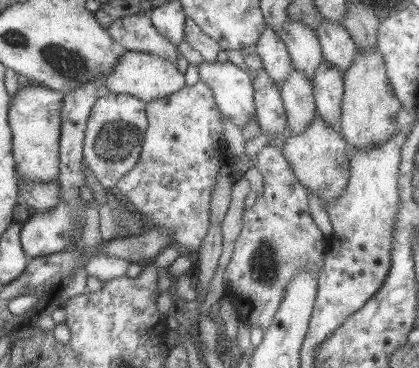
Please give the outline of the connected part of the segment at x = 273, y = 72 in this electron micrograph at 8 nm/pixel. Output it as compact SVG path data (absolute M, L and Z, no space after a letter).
M265 27L255 46L263 69L272 81L278 85L284 83L293 70L293 65L287 46L280 35L272 27Z

